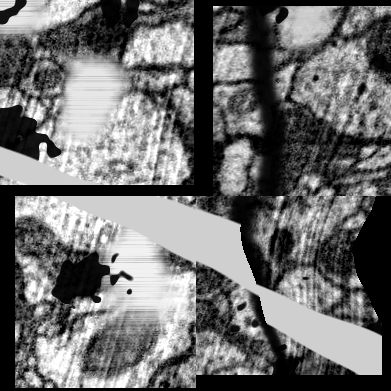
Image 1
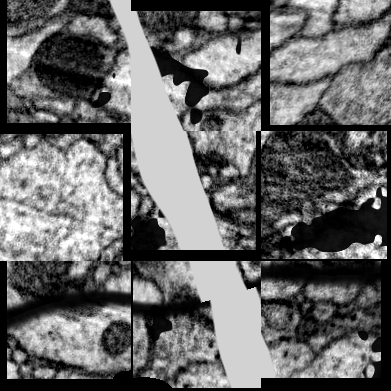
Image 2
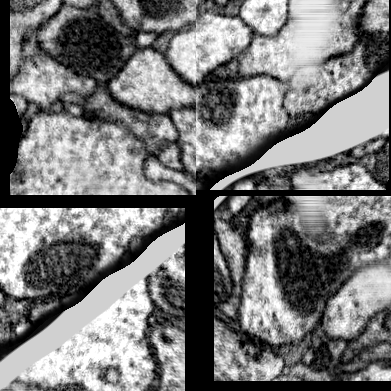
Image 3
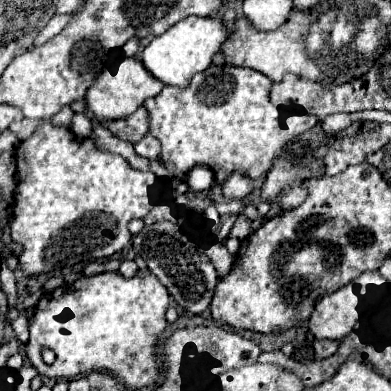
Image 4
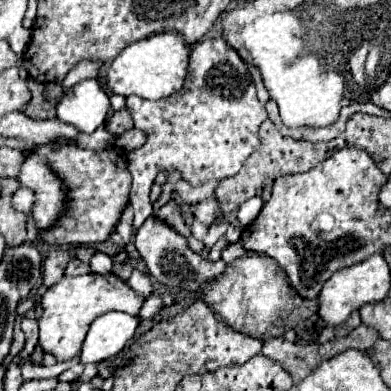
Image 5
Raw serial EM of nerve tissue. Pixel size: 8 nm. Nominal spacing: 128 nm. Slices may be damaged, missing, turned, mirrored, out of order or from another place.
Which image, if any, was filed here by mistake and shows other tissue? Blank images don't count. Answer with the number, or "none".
none

